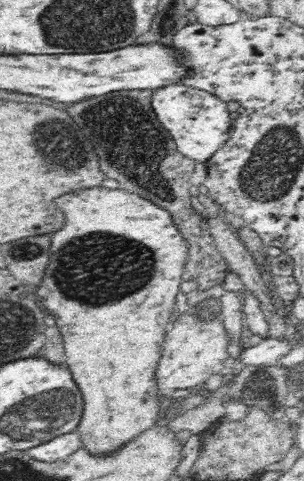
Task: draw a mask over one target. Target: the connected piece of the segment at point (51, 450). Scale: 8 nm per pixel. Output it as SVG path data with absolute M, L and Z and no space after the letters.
M78 431L57 436L38 446L33 446L26 452L42 462L58 462L58 460L67 459L72 452L82 448L83 442Z

